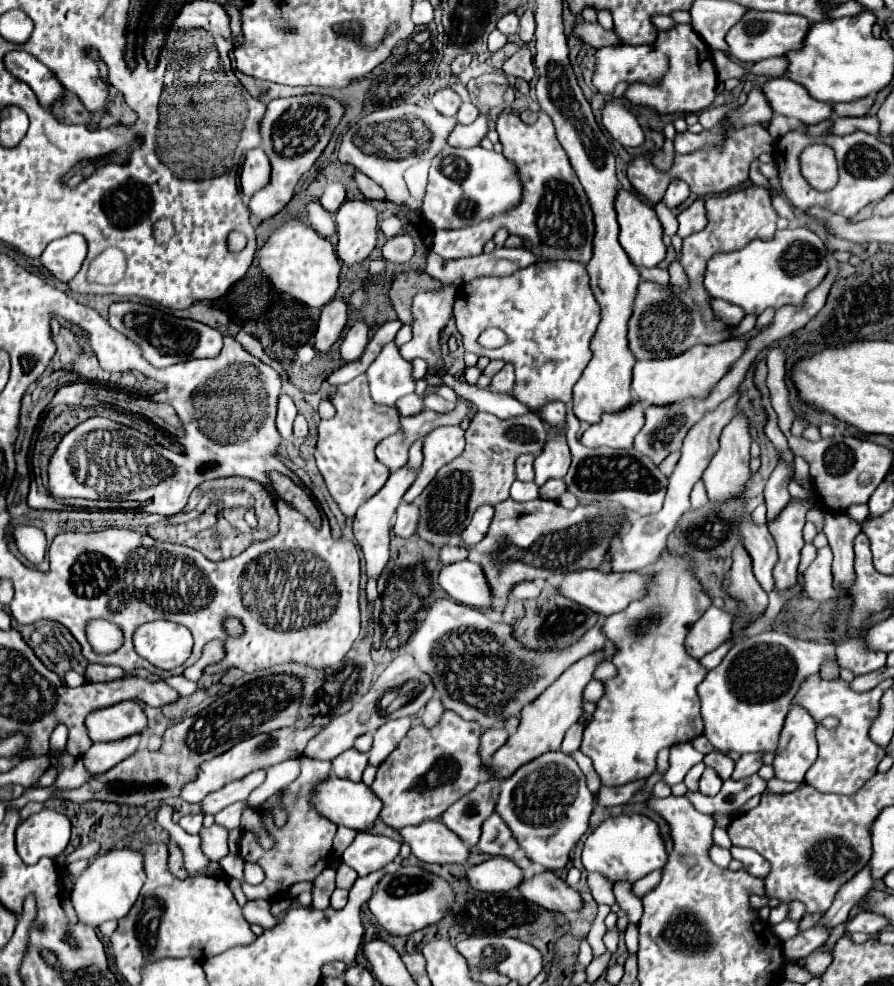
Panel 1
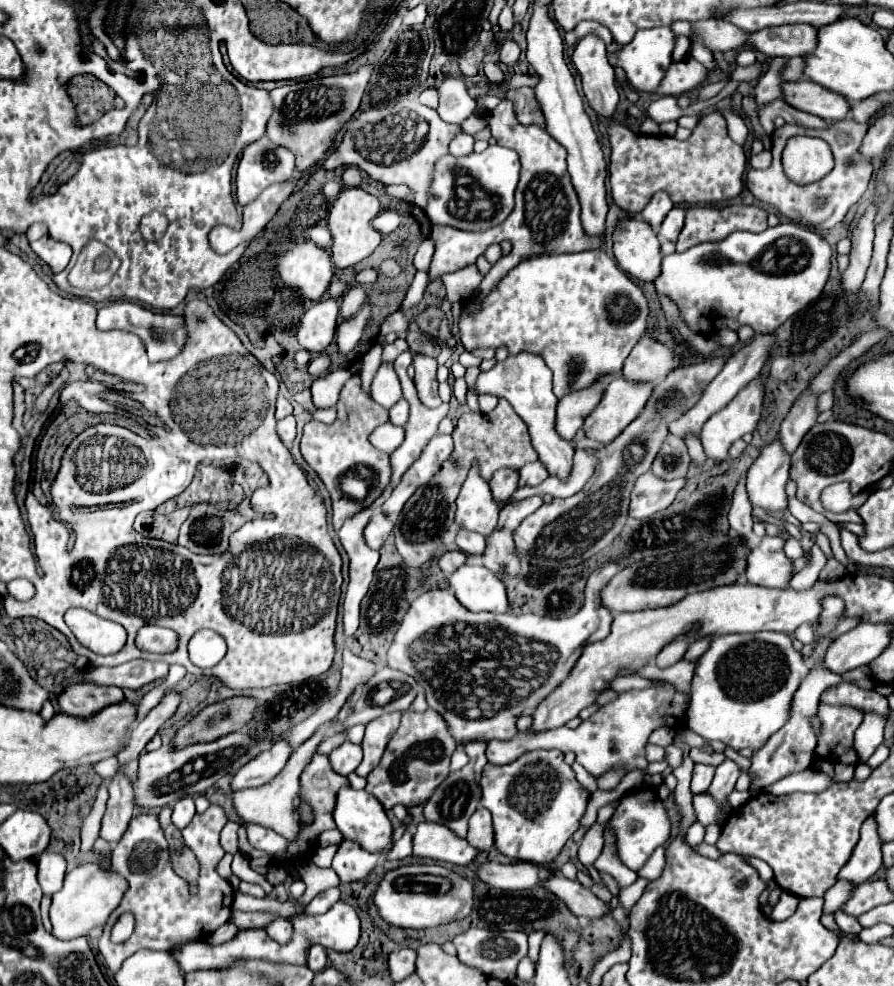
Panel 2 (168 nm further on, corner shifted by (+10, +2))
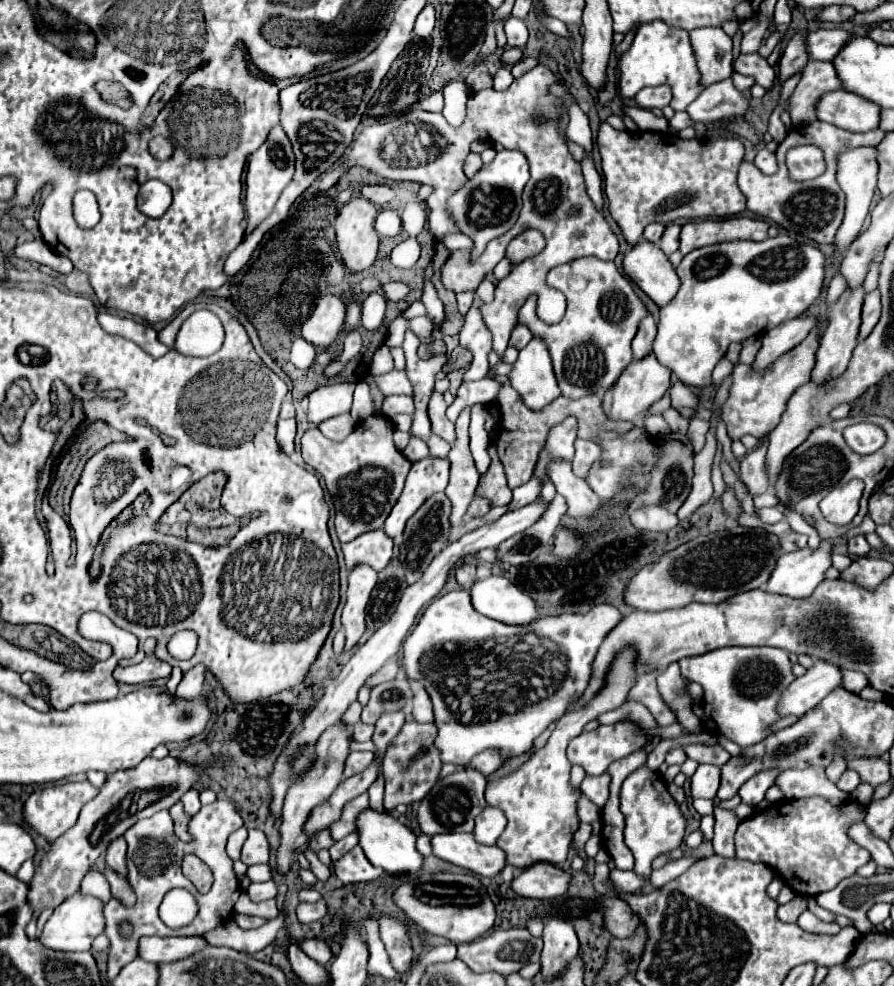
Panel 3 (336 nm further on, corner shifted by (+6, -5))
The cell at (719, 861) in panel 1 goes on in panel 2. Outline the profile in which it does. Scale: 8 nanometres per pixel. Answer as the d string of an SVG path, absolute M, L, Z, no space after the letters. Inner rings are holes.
M695 823L695 825L691 825L689 827L689 831L687 831L687 843L689 845L693 845L693 847L699 847L701 843L703 843L703 837L705 837L705 827L701 825L701 823Z

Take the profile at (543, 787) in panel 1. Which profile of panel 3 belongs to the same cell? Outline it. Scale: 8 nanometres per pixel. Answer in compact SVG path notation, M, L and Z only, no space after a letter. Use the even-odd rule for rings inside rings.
M633 646L621 648L621 654L615 656L615 660L609 666L605 684L601 692L593 696L583 708L577 712L567 712L553 730L549 742L531 756L517 772L489 782L485 790L485 798L489 806L501 808L509 820L505 832L499 836L497 846L507 854L507 864L517 868L529 868L537 862L549 862L549 864L563 864L573 840L573 834L579 828L577 818L577 800L581 796L581 790L571 788L569 784L569 770L571 762L567 760L567 744L571 738L579 736L583 732L583 726L591 720L597 720L603 712L615 710L621 704L625 704L629 690L635 684L637 676L637 650Z

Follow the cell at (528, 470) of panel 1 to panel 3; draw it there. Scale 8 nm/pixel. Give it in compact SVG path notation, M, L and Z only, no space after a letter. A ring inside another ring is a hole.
M489 444L489 456L491 456L491 466L481 476L475 494L481 496L481 498L487 498L491 502L491 506L507 506L511 502L511 490L507 486L503 466L501 466L501 462L497 458L495 444Z

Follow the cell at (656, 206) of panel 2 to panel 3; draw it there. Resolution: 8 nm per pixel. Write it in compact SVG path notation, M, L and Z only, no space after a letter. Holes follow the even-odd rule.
M649 224L649 226L645 228L645 232L643 232L643 238L645 238L647 242L657 244L659 238L661 238L661 234L663 234L663 230L665 230L663 224Z

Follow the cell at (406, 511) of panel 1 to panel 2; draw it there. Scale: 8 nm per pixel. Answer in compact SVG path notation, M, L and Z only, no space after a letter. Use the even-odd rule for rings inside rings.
M375 511L375 515L371 517L371 521L365 527L365 539L367 539L369 547L381 549L381 545L389 537L391 529L393 529L393 521L383 511Z

